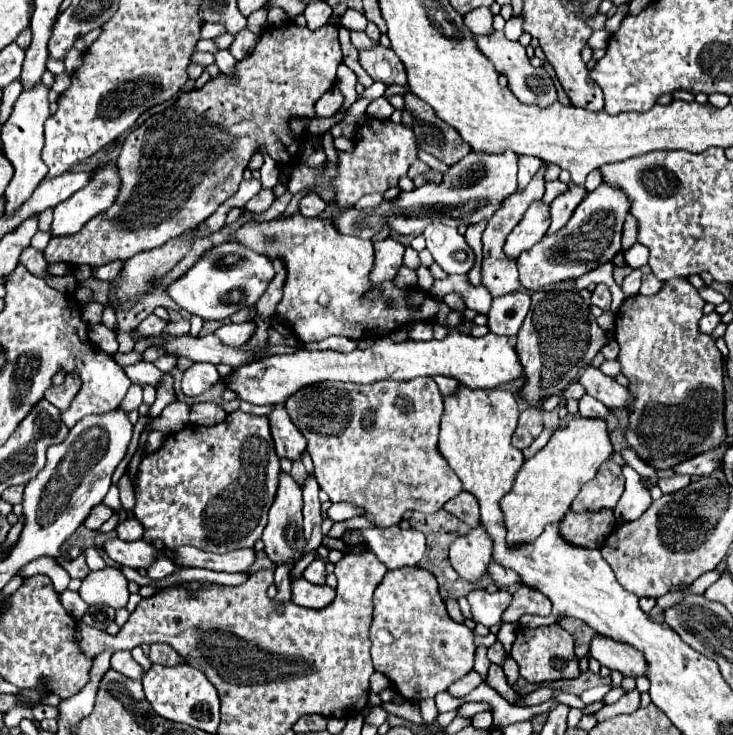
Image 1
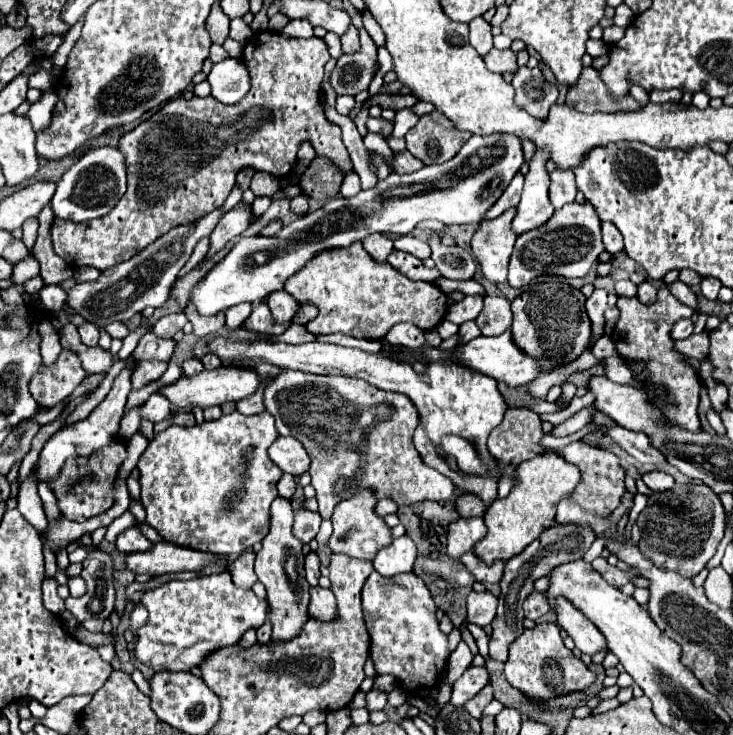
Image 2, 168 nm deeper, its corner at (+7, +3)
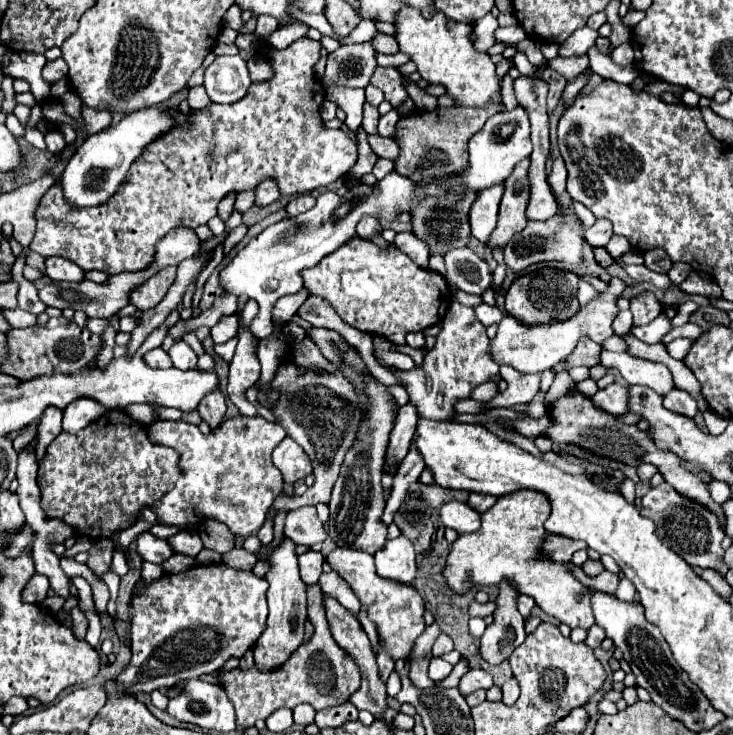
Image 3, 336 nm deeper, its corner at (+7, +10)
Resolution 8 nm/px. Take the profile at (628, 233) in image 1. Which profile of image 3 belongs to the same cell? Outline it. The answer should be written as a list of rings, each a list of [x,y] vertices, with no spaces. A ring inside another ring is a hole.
[[[598,219],[590,229],[584,231],[584,239],[592,247],[606,247],[612,235],[612,223],[608,219]]]

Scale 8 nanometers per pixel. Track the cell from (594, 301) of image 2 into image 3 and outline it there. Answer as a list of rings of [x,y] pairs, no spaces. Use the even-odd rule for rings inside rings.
[[[582,337],[576,345],[576,349],[572,351],[572,355],[568,357],[570,361],[570,367],[576,367],[576,365],[584,365],[584,367],[592,367],[592,365],[598,365],[598,357],[600,357],[600,351],[602,347],[598,343],[594,343],[590,337]]]

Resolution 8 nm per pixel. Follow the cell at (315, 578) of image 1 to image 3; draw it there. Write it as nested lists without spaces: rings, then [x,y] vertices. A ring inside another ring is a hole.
[[[310,549],[298,557],[298,565],[300,565],[300,577],[306,585],[318,583],[318,577],[322,573],[322,553]]]

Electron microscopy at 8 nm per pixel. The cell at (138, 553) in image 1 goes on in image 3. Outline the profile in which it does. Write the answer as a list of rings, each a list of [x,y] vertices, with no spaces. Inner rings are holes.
[[[144,561],[144,563],[142,563],[142,577],[144,577],[146,581],[159,579],[162,575],[164,575],[164,570],[161,565],[148,563],[148,561]]]

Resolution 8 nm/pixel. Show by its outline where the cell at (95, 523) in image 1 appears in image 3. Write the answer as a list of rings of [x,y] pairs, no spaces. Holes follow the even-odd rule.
[[[112,409],[104,413],[98,421],[90,423],[78,433],[60,433],[46,449],[44,459],[40,461],[38,483],[42,489],[42,505],[50,517],[60,517],[70,523],[78,535],[100,539],[110,537],[118,529],[126,529],[138,517],[142,507],[152,507],[154,501],[162,497],[168,489],[174,487],[180,477],[178,453],[164,445],[150,445],[146,427],[132,421],[128,413]]]

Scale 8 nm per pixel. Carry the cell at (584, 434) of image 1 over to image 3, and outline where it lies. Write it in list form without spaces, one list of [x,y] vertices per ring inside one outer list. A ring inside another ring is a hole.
[[[522,489],[508,493],[508,497],[498,497],[496,505],[482,515],[482,527],[478,531],[456,539],[446,559],[444,577],[456,593],[466,593],[470,587],[498,585],[502,579],[510,579],[520,593],[534,597],[536,605],[558,619],[558,623],[564,623],[570,629],[580,627],[588,631],[594,625],[594,615],[586,587],[576,581],[562,563],[548,561],[540,553],[540,543],[546,535],[546,519],[548,497],[544,497],[544,493]]]

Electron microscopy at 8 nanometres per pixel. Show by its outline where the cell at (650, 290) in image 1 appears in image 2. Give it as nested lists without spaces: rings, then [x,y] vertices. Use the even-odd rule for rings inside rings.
[[[644,282],[638,286],[638,300],[642,304],[652,304],[652,302],[656,302],[656,292],[658,290],[650,282]]]

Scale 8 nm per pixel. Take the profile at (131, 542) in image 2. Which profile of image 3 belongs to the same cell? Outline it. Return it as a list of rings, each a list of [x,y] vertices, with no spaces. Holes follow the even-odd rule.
[[[148,531],[136,535],[134,541],[136,541],[138,553],[144,557],[144,561],[150,561],[150,563],[162,563],[174,553],[164,539],[158,539]]]

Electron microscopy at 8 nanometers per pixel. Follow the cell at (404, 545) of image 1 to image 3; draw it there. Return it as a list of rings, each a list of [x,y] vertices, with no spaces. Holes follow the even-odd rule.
[[[404,535],[386,541],[382,549],[374,553],[376,559],[376,573],[380,577],[400,581],[400,583],[412,583],[416,575],[416,553]]]

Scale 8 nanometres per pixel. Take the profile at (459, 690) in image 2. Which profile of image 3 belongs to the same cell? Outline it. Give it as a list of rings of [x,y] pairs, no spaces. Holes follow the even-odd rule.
[[[470,669],[462,679],[460,679],[460,693],[466,697],[470,695],[472,691],[476,689],[490,689],[494,683],[492,683],[492,675],[486,673],[484,669]]]

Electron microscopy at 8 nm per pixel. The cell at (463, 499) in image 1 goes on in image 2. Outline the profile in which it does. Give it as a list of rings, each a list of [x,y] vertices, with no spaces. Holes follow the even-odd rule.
[[[464,494],[464,496],[456,498],[456,510],[458,510],[460,516],[472,518],[472,516],[484,516],[486,506],[484,506],[484,502],[478,496]]]

